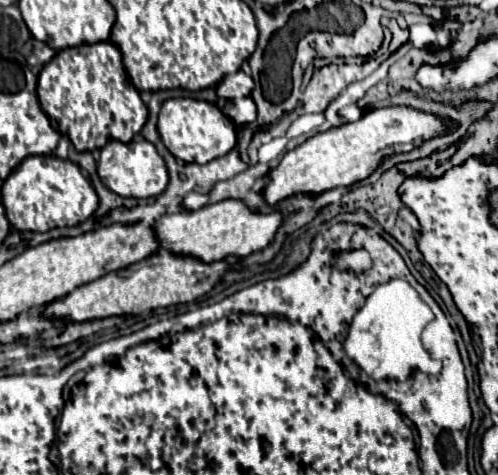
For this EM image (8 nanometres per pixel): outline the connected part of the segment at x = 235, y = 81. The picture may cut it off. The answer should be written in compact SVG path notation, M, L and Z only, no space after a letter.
M242 70L226 76L220 84L218 84L218 96L226 98L226 100L236 100L242 96L250 96L254 88L254 82L250 76L246 76Z

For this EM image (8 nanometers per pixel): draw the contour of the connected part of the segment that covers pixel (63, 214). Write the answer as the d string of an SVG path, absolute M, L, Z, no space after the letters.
M30 156L2 184L2 202L6 216L16 230L46 232L62 226L76 226L98 208L98 196L92 184L82 176L78 164L50 156Z

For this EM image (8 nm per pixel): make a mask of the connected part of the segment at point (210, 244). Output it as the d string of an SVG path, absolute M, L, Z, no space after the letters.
M226 198L216 204L208 204L198 210L186 210L174 216L164 216L154 224L156 236L162 246L174 254L192 254L204 262L216 262L222 258L244 258L252 252L266 248L278 228L282 226L286 214L274 210L270 214L262 214L246 206L242 200Z

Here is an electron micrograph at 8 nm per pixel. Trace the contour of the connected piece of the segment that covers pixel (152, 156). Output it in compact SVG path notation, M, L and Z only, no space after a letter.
M136 136L132 142L126 142L126 144L118 142L118 140L110 140L110 144L106 144L100 150L98 176L112 192L116 192L120 196L128 196L128 198L158 196L168 186L166 162L156 152L154 144L144 140L142 136Z

